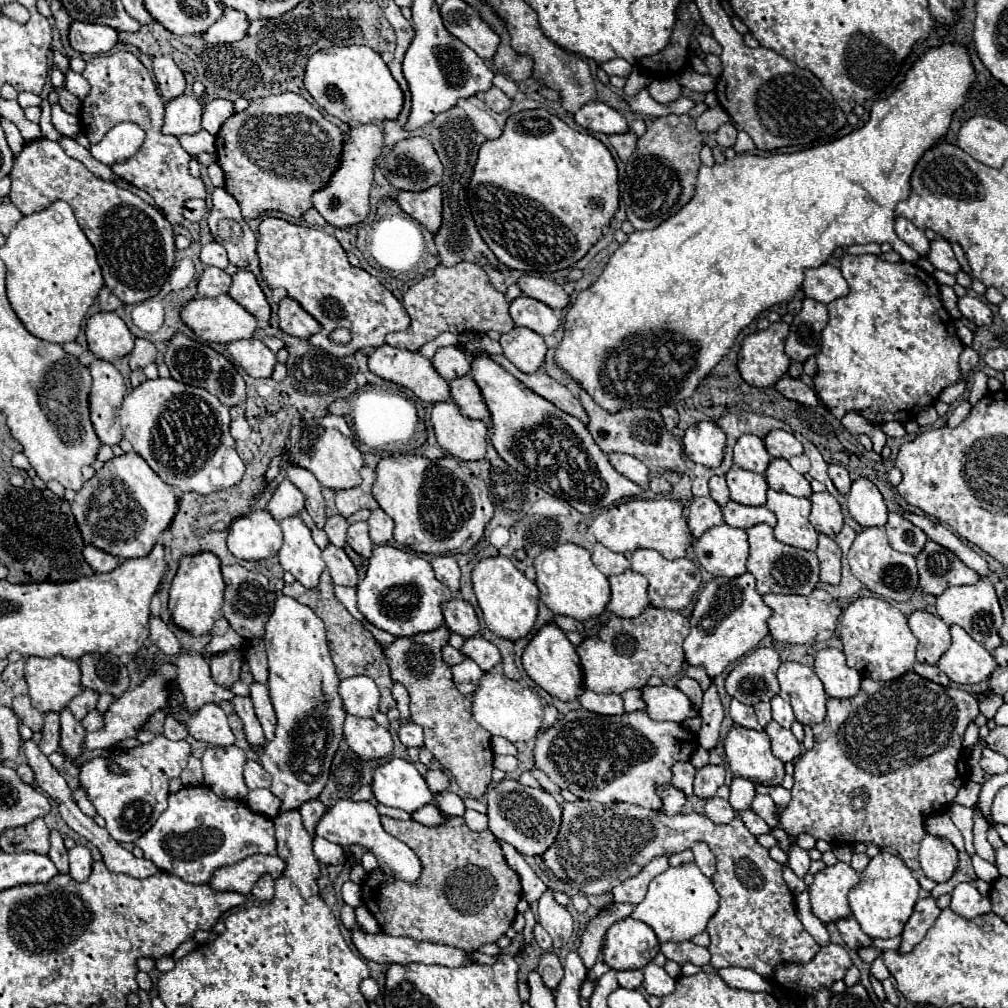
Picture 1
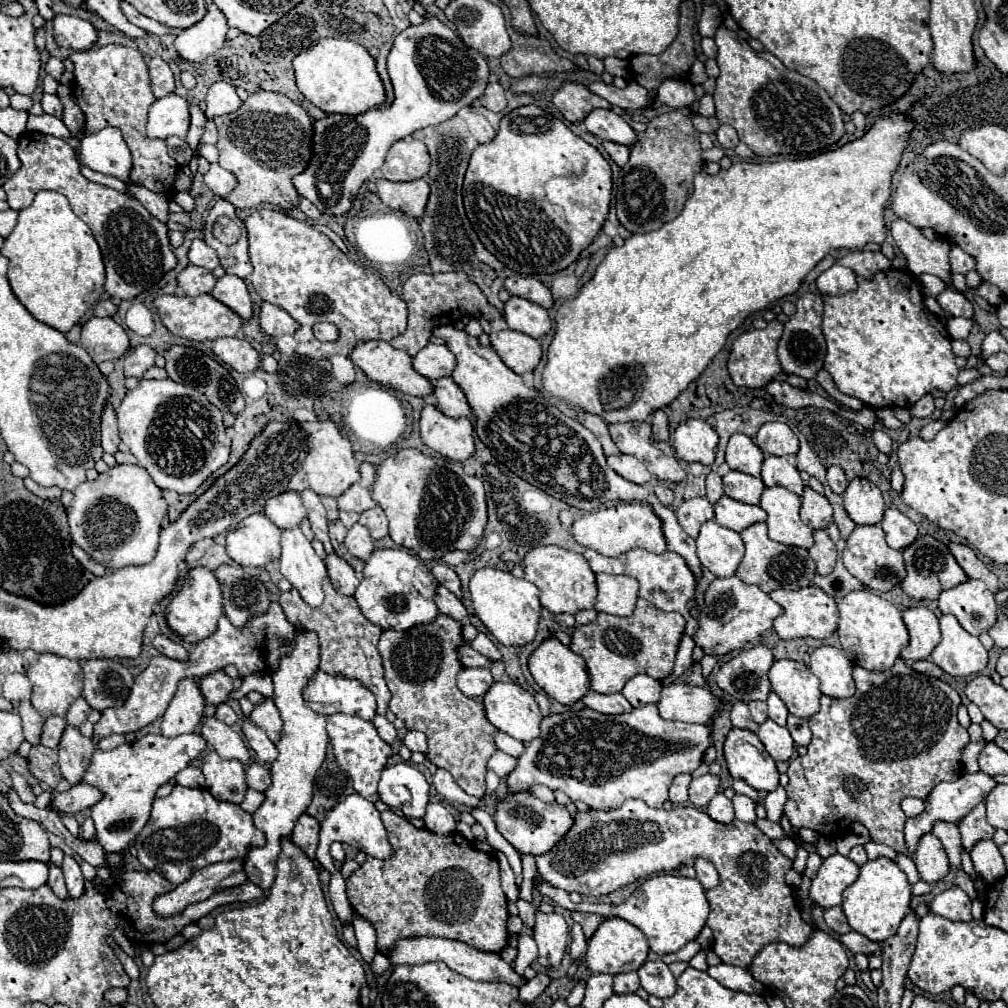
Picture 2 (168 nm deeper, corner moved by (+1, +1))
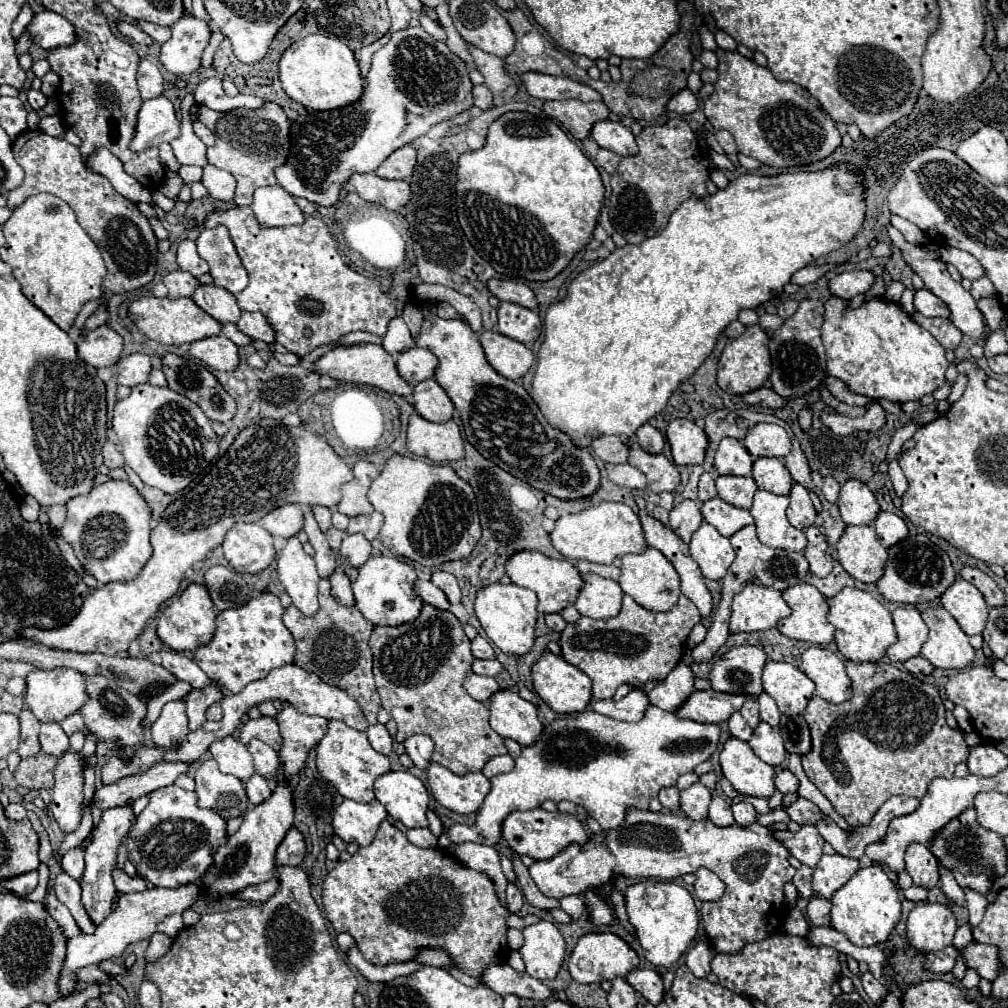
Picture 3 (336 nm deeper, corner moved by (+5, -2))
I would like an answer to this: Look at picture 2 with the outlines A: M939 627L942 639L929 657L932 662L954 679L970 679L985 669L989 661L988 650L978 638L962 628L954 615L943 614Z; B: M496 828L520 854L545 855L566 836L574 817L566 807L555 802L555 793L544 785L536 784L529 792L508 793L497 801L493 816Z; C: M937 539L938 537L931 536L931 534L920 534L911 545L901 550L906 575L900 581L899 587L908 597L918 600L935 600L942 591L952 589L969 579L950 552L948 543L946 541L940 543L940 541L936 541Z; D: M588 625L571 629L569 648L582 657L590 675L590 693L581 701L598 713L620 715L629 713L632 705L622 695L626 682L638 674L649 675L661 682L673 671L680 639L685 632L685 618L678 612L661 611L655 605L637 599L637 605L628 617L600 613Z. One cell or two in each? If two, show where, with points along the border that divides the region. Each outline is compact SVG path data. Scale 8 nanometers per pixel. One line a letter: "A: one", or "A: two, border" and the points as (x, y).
A: one
B: two, border (529, 791), (546, 802), (554, 802)
C: one
D: two, border (591, 690), (603, 693), (621, 692)

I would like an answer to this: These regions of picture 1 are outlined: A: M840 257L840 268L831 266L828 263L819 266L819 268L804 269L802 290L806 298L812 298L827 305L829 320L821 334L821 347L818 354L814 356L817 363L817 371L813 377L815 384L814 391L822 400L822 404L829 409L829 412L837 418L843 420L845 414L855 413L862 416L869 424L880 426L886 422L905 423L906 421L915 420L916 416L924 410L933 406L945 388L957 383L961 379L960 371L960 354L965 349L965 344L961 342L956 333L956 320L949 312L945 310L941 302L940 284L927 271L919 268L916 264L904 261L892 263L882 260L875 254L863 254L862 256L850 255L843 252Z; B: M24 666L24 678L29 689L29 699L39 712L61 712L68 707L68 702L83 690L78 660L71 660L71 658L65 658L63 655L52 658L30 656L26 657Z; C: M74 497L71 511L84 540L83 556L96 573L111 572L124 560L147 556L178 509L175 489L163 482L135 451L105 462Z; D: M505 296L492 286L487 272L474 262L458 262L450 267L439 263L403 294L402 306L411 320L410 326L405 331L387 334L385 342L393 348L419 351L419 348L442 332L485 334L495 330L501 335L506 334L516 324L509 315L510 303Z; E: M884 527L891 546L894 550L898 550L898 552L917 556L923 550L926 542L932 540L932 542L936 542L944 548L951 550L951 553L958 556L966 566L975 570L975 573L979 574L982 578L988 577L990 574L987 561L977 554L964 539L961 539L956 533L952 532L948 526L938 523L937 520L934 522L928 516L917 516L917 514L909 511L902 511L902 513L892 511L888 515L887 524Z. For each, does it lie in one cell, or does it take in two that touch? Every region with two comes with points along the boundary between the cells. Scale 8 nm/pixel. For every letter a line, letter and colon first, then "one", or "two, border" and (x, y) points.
A: two, border (840, 268), (840, 274), (846, 282), (848, 291), (845, 295), (833, 299), (827, 305)
B: one
C: two, border (85, 544), (90, 543), (114, 555), (120, 562)
D: one
E: two, border (902, 513), (905, 518), (916, 525), (929, 539)

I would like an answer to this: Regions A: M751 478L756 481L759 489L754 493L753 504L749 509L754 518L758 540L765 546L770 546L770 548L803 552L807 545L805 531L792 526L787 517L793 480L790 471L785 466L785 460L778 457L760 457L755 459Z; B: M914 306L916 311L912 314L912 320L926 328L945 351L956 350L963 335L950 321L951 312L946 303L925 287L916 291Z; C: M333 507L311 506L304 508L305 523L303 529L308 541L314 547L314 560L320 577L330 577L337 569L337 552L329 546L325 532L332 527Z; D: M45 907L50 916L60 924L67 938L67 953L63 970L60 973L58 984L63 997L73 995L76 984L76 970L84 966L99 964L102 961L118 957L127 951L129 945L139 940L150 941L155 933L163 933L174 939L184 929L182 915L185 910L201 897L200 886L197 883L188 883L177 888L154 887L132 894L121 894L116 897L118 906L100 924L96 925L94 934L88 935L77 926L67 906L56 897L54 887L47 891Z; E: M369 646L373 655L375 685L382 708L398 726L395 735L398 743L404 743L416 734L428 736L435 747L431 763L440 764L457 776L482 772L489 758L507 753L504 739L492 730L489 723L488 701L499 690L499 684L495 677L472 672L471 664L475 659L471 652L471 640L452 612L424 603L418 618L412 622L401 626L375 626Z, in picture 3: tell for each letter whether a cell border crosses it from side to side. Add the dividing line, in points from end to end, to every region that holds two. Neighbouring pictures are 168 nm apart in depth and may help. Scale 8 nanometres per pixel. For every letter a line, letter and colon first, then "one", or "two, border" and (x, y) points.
A: two, border (759, 489), (766, 489), (773, 493), (788, 496)
B: two, border (915, 312), (917, 311), (929, 317), (947, 317), (949, 319)
C: two, border (310, 507), (318, 527), (324, 533)
D: one
E: two, border (473, 673), (470, 673), (462, 681), (462, 687), (470, 696), (478, 701), (487, 703)

